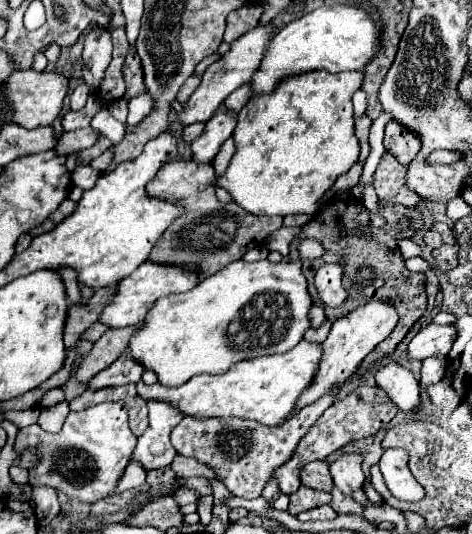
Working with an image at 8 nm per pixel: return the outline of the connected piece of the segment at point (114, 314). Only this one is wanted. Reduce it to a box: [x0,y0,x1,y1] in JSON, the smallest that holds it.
[99,264,199,328]

